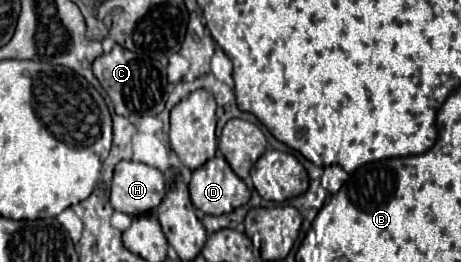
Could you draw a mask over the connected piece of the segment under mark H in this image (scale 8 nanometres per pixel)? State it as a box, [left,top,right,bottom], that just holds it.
[111,161,163,217]

